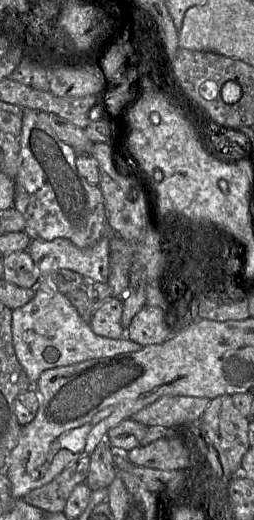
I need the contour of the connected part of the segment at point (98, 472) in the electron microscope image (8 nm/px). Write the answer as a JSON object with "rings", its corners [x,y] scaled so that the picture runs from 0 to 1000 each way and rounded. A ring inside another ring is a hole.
{"rings":[[[417,840],[354,875],[354,898],[335,931],[358,944],[425,938],[453,919],[449,863]]]}

